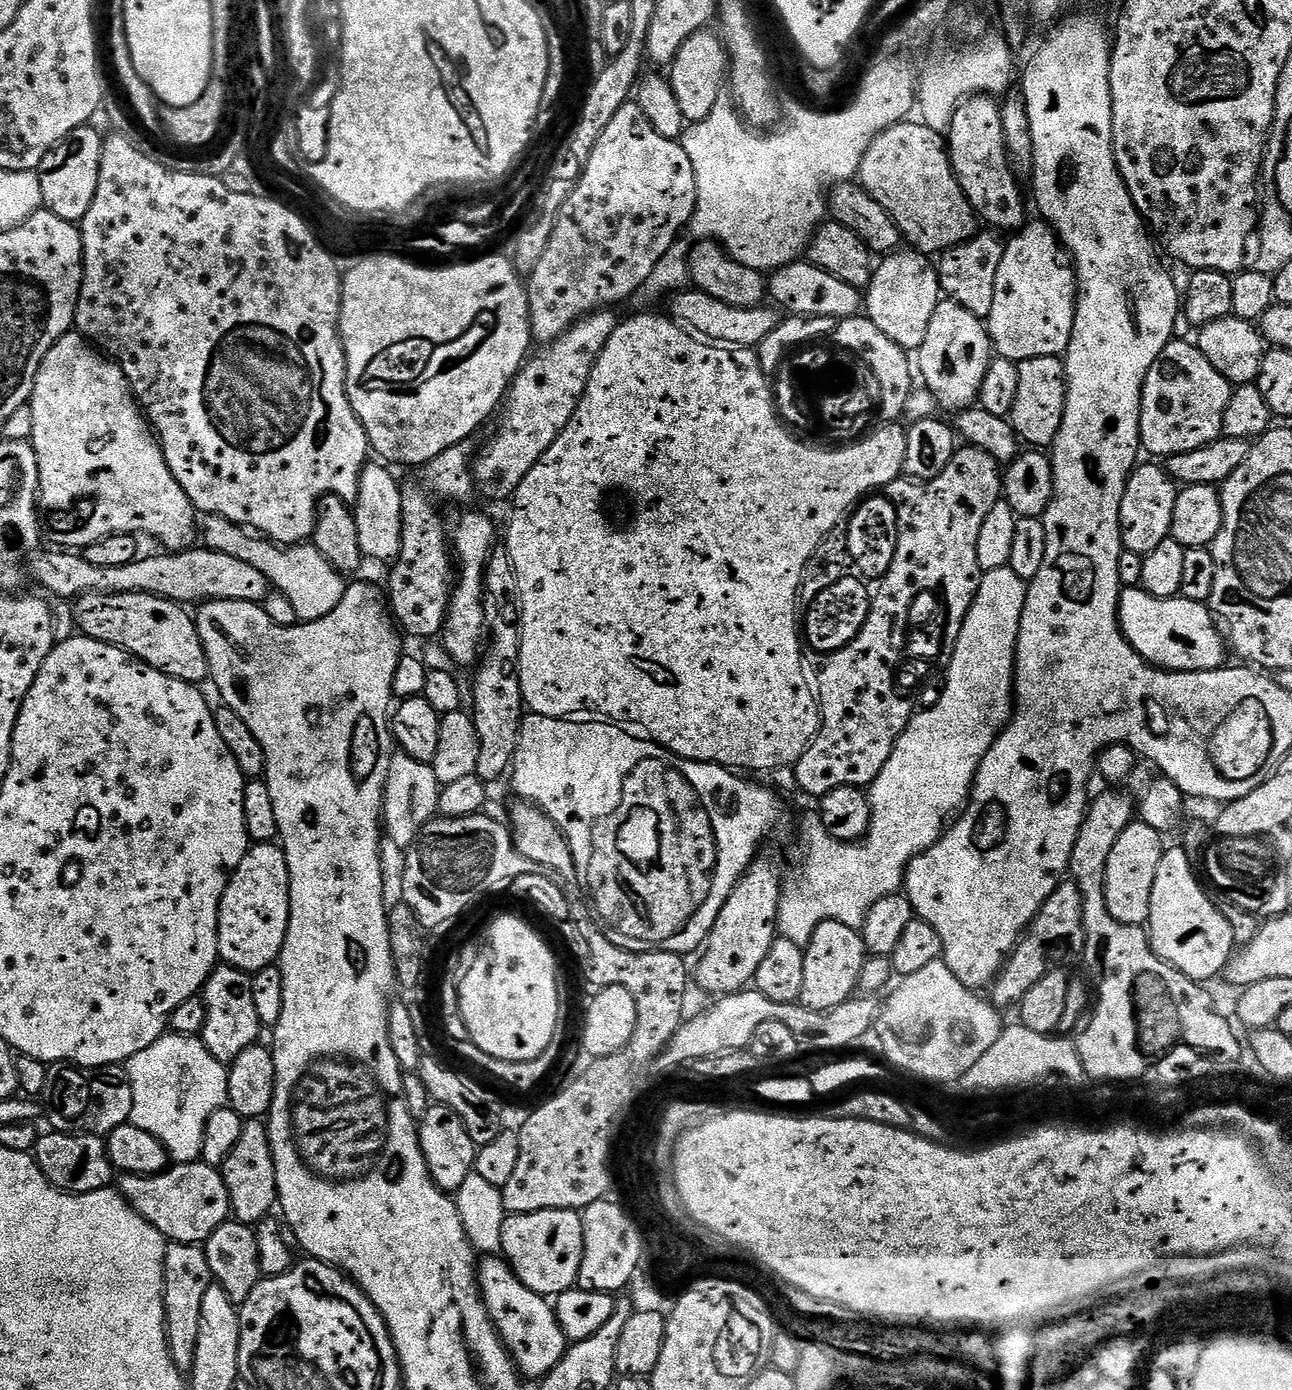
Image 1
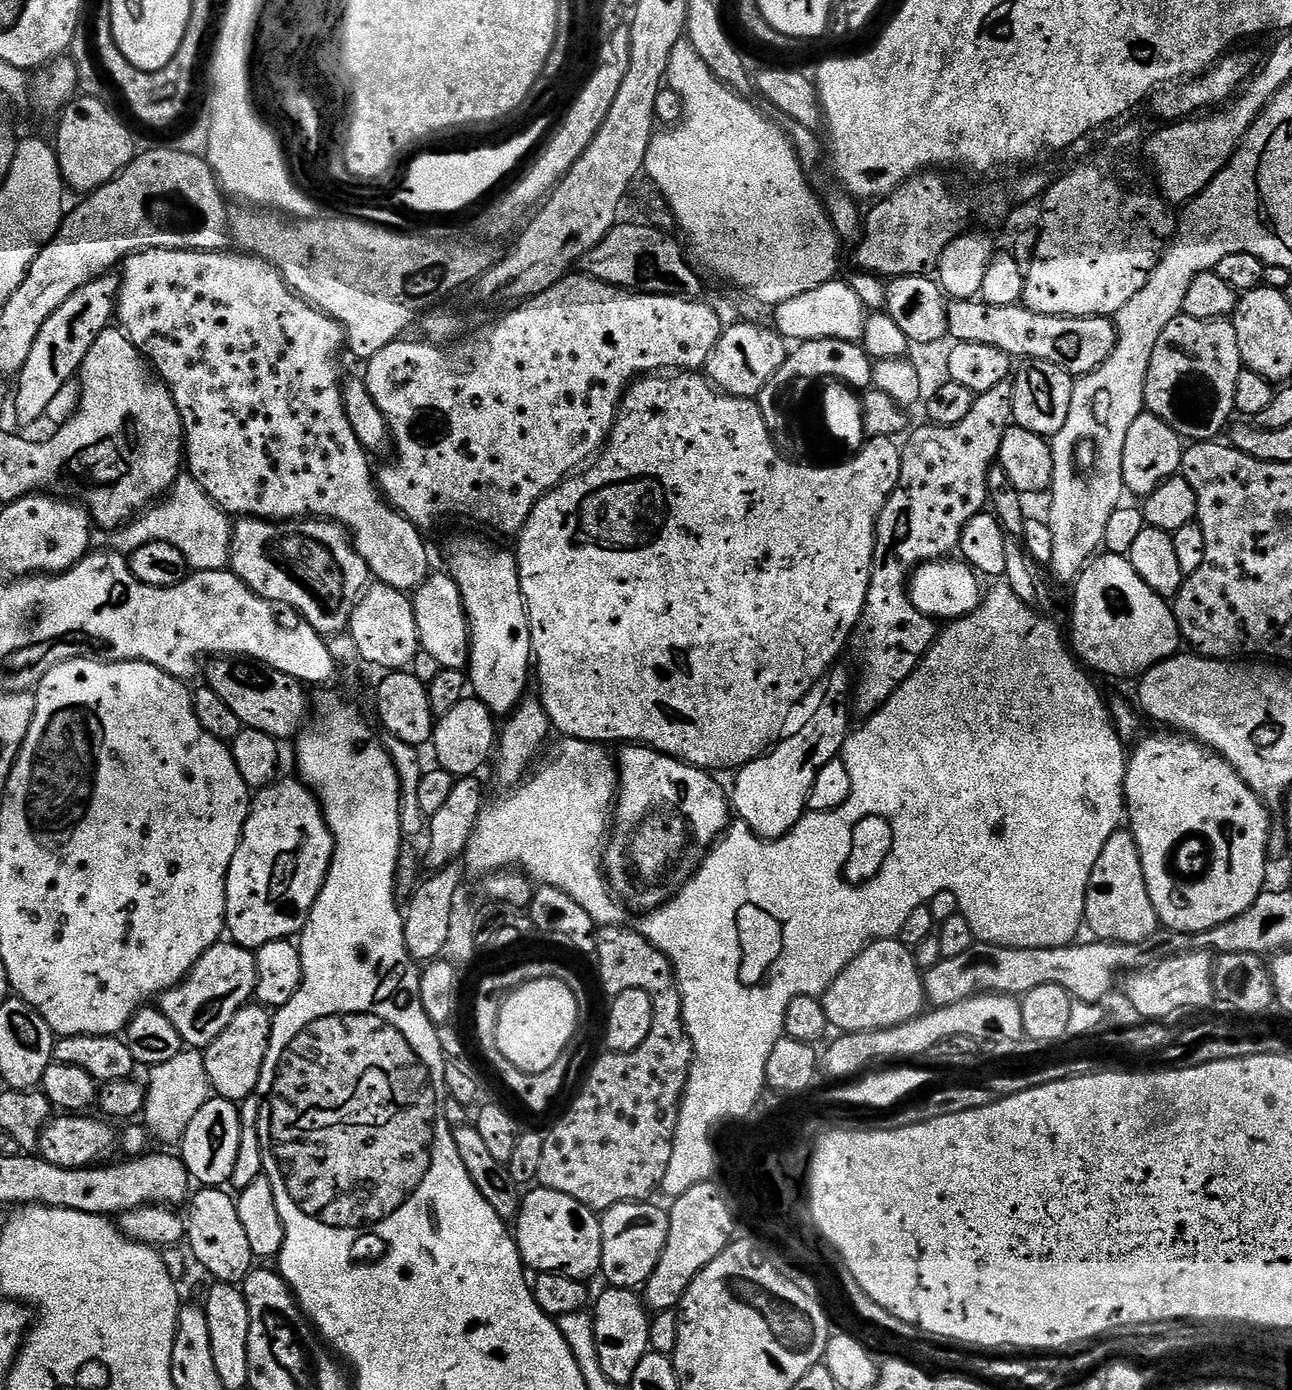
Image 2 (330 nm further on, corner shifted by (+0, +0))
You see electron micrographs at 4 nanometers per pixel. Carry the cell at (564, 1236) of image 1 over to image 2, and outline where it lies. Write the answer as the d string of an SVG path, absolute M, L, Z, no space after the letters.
M539 1186L528 1191L523 1193L520 1213L514 1221L514 1239L525 1269L532 1271L533 1268L536 1274L553 1272L575 1280L591 1281L591 1276L600 1272L602 1262L600 1216L582 1206L582 1202L570 1198L570 1194L558 1194L558 1190Z

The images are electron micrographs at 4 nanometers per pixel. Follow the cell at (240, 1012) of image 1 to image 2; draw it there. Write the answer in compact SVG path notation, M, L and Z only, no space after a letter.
M218 942L198 958L192 971L180 983L160 993L158 1007L189 1049L203 1050L230 1026L230 1018L253 999L255 991L255 951L231 942Z

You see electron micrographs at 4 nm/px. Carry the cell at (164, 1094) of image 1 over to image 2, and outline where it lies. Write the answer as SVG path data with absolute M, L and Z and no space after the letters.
M197 1049L182 1050L169 1062L153 1065L149 1072L142 1113L145 1129L155 1141L179 1143L191 1118L194 1118L212 1092L205 1072L203 1053Z

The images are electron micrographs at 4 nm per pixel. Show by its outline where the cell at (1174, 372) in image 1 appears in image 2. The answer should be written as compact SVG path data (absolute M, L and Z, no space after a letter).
M1178 315L1158 337L1158 346L1150 358L1150 370L1146 374L1144 407L1153 412L1166 426L1174 429L1188 442L1212 442L1224 427L1229 427L1228 419L1236 412L1234 393L1238 387L1238 374L1242 370L1238 354L1238 334L1234 334L1231 319L1203 320Z

